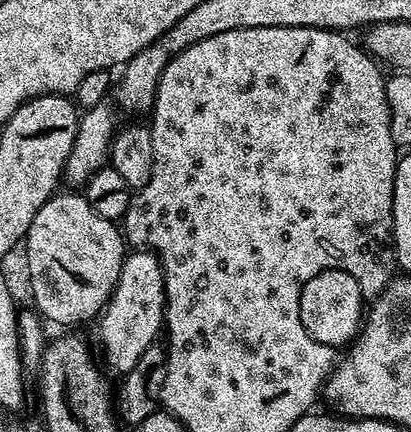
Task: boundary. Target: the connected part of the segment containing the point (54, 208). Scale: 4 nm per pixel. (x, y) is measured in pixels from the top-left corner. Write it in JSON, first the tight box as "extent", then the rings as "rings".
{"extent":[26,191,126,325],"rings":[[[60,191],[40,208],[38,215],[34,215],[34,223],[30,223],[26,238],[27,245],[28,285],[32,288],[35,312],[45,322],[53,321],[56,325],[80,325],[83,321],[99,318],[112,297],[126,256],[126,242],[117,222],[102,219],[102,215],[98,215],[98,211],[94,211],[79,192]]]}

